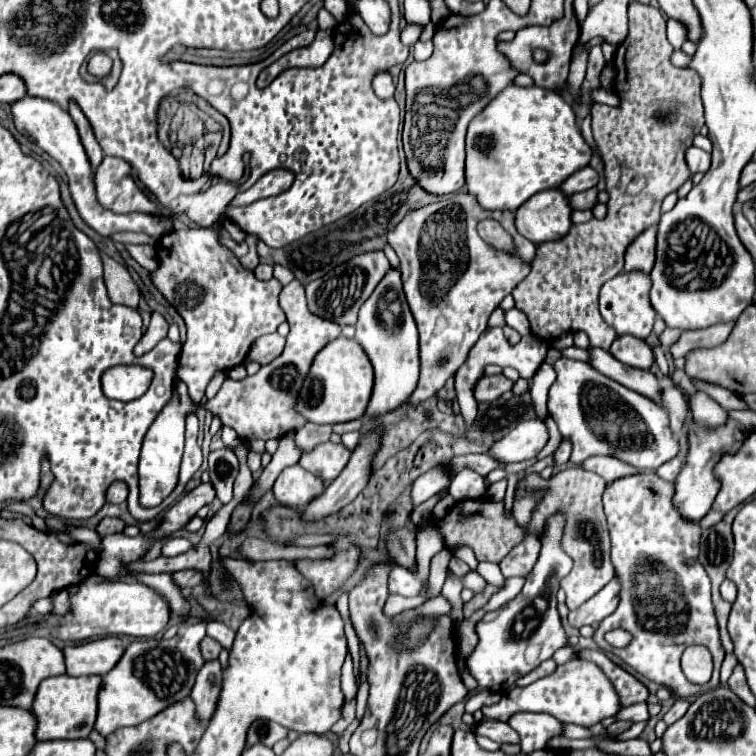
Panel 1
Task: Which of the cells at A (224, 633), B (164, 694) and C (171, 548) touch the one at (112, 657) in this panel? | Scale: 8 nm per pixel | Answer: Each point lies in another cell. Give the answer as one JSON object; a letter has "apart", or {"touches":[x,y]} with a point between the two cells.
{"A":"apart","B":{"touches":[117,662]},"C":"apart"}

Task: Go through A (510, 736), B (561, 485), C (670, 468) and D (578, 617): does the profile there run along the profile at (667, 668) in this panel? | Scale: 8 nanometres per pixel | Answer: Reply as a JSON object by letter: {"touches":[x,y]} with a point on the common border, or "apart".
{"A":"apart","B":{"touches":[608,530]},"C":{"touches":[663,478]},"D":{"touches":[618,601]}}

